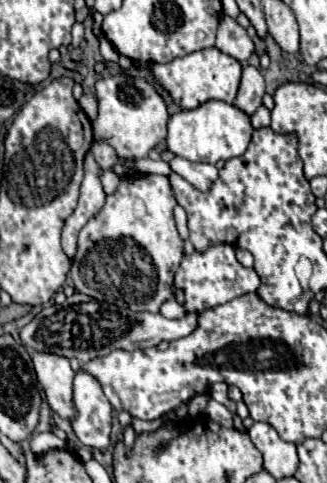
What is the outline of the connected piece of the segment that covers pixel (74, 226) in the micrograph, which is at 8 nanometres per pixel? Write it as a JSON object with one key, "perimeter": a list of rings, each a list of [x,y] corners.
{"perimeter":[[[85,156],[85,178],[81,184],[79,204],[73,210],[73,214],[65,220],[63,226],[63,252],[73,258],[77,252],[77,234],[87,224],[89,218],[93,218],[105,204],[105,192],[99,180],[99,166],[95,164],[93,156]]]}

